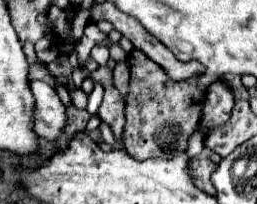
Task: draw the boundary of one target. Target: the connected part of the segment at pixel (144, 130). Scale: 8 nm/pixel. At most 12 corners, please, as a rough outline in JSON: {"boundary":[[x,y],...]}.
{"boundary":[[134,49],[124,145],[134,159],[186,151],[204,93]]}

